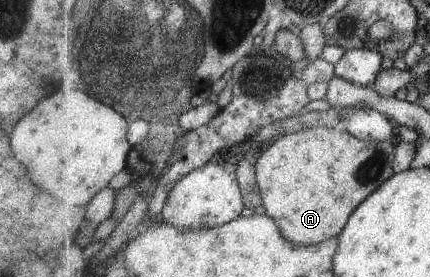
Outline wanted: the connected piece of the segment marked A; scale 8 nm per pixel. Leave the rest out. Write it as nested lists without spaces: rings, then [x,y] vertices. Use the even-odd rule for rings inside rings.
[[[340,127],[304,128],[300,132],[287,133],[254,162],[265,212],[280,225],[284,237],[295,245],[312,246],[337,237],[346,228],[358,205],[395,175],[393,162],[396,153],[397,146],[390,140],[363,141]]]

